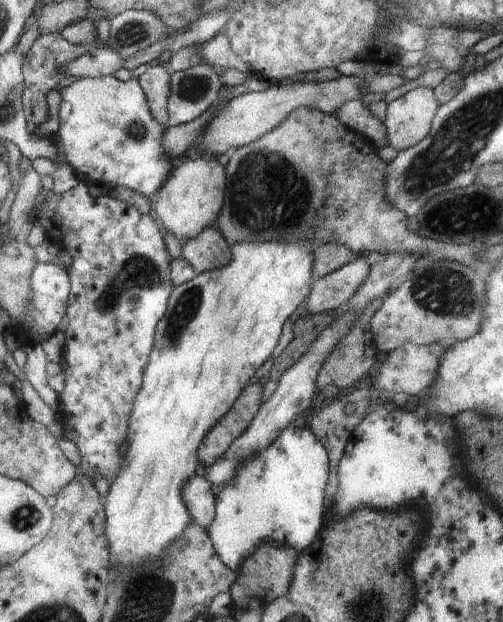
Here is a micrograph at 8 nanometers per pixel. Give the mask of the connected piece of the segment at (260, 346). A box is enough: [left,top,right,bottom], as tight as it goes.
[107,239,314,574]

